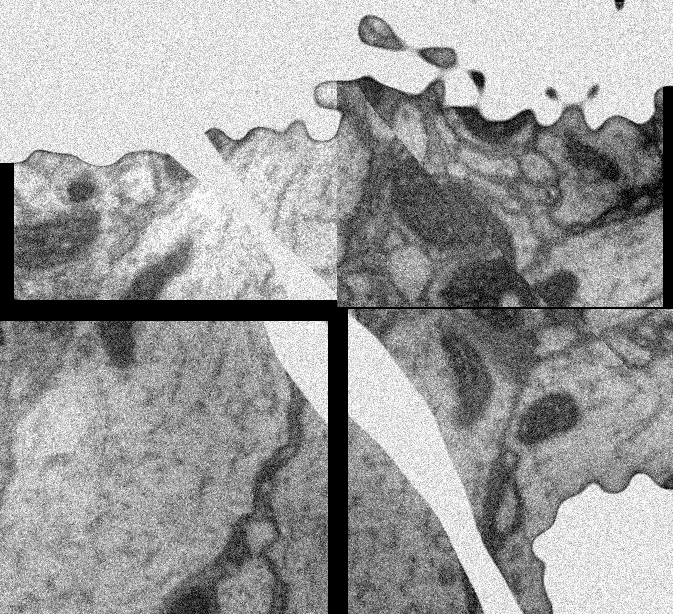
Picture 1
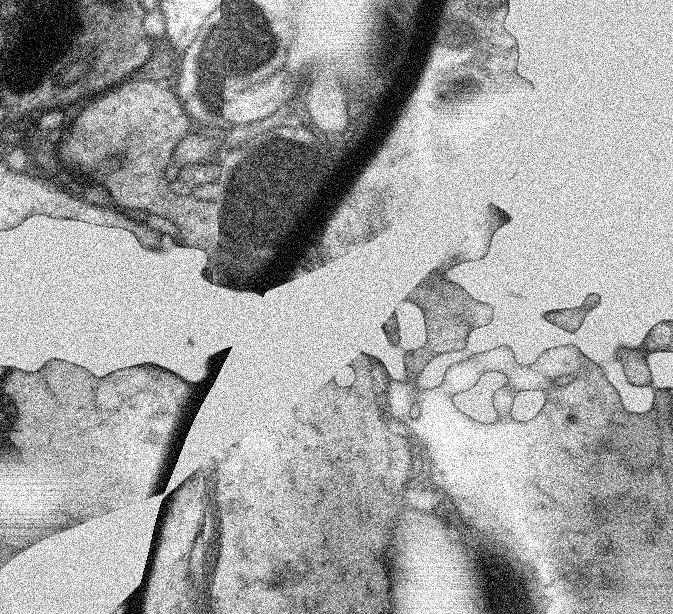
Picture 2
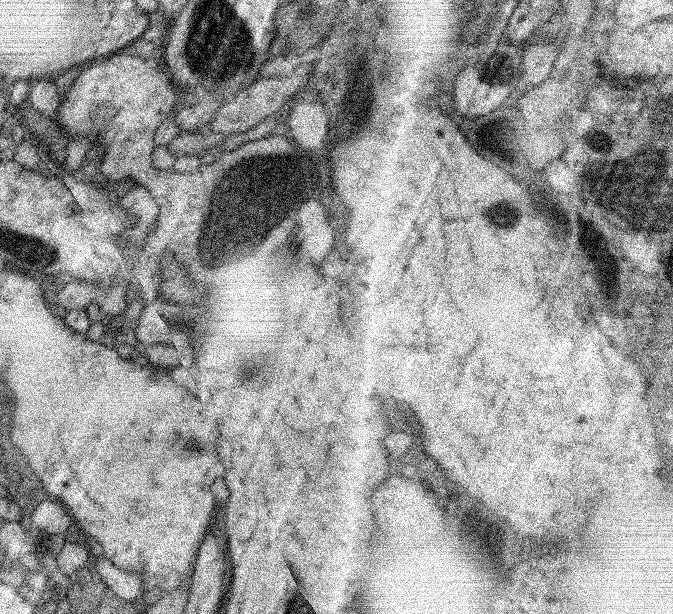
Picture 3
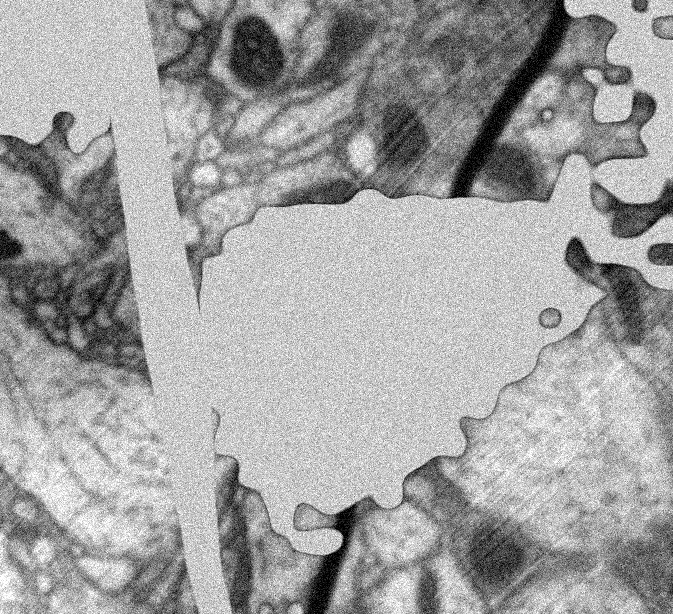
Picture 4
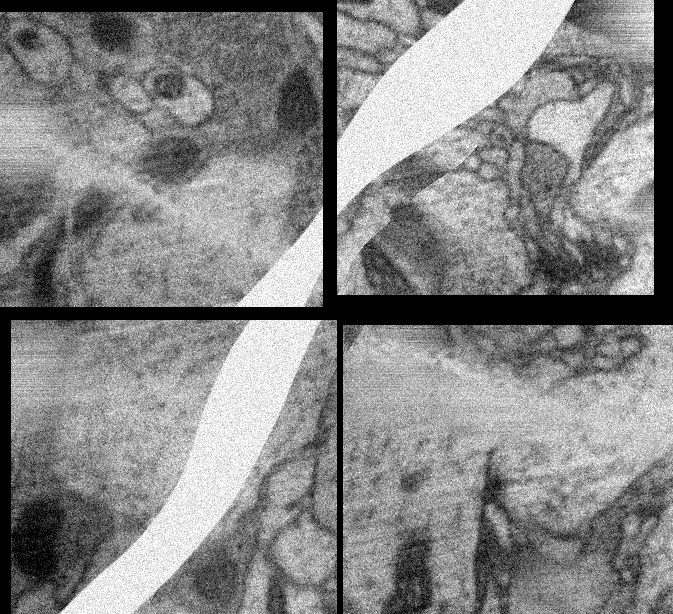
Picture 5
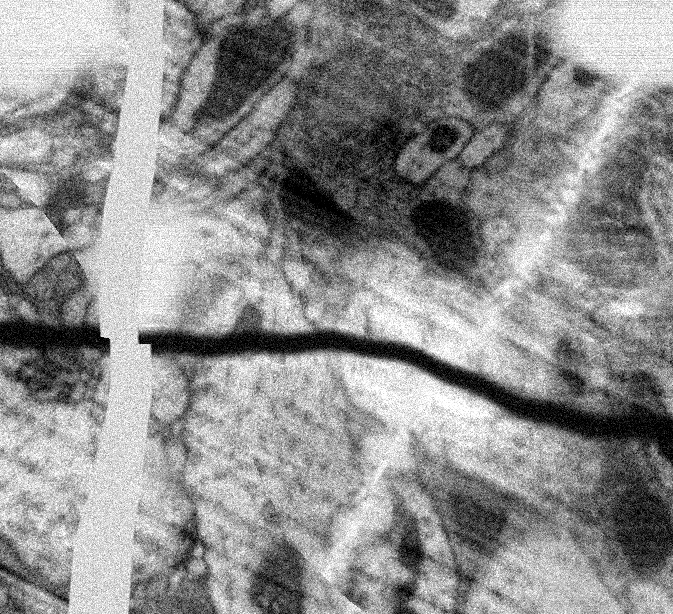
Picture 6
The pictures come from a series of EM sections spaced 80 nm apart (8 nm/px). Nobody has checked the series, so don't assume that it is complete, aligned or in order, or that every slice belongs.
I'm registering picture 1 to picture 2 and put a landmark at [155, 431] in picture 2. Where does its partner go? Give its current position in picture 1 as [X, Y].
[590, 398]

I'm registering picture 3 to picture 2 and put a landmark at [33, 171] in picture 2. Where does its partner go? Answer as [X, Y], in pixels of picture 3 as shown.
[44, 174]

